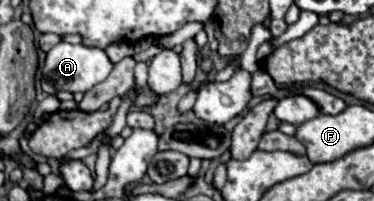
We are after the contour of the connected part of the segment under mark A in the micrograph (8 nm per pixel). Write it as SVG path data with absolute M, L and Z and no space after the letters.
M61 42L57 46L53 46L47 52L47 60L45 66L41 70L41 86L47 94L57 94L61 90L69 90L69 92L87 92L91 90L95 84L103 82L109 72L111 72L113 64L107 58L105 50L101 48L89 48L85 44L69 44L69 42Z

